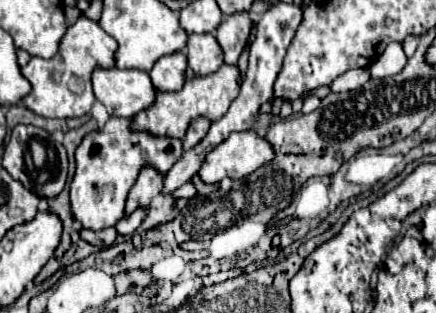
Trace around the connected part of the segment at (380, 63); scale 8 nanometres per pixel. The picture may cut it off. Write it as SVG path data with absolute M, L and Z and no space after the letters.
M390 43L386 51L370 65L370 77L372 79L386 79L390 75L398 75L402 67L406 65L406 55L402 51L400 43Z

